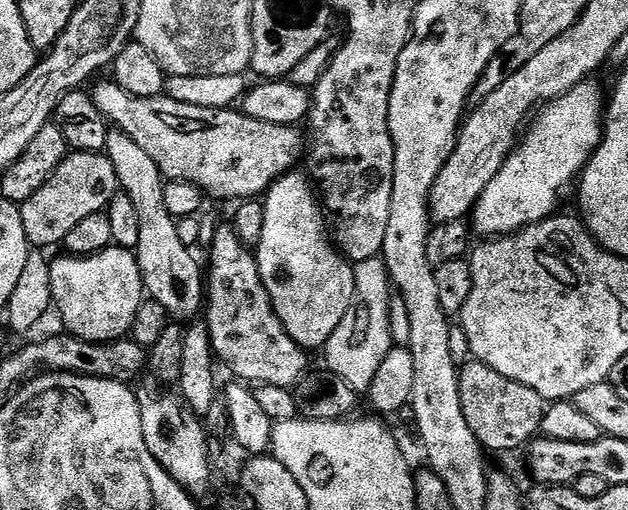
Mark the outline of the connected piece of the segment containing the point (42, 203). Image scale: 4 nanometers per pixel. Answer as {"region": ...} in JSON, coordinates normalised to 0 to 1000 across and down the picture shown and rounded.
{"region":[[[116,296],[88,335],[81,355],[75,355],[56,386],[32,400],[37,457],[43,457],[48,486],[76,488],[89,476],[91,482],[102,478],[107,457],[113,457],[126,433],[167,414],[188,380],[183,324],[177,324],[172,304],[153,296]]]}

